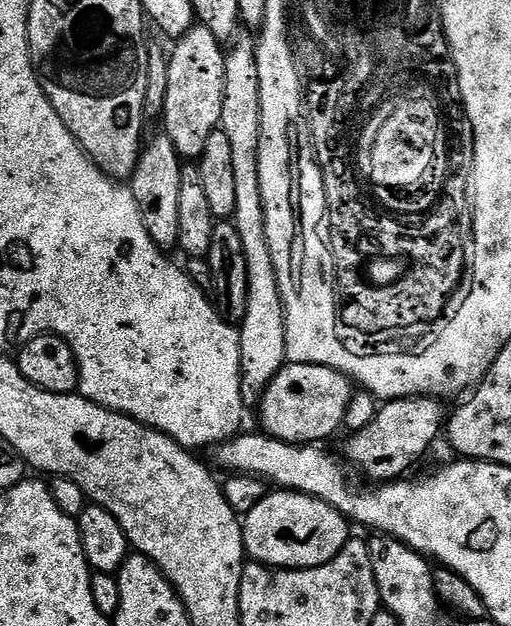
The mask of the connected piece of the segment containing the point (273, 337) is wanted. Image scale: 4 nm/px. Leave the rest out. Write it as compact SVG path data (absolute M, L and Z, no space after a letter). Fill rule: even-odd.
M240 35L230 45L225 62L225 98L221 102L218 131L227 136L233 154L233 178L237 181L237 206L233 223L241 234L245 250L245 270L248 290L245 298L245 318L239 329L239 377L241 402L244 409L258 409L265 390L273 378L288 363L287 315L283 309L283 295L279 289L273 256L265 238L265 210L261 202L261 174L259 173L259 143L261 142L261 74L257 74L257 44L254 39Z

